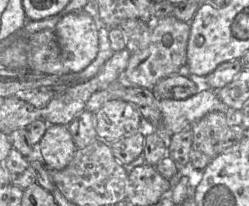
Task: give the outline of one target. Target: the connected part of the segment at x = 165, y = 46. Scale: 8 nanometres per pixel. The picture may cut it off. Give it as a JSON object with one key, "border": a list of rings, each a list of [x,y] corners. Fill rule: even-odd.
{"border":[[[166,16],[147,22],[151,27],[149,43],[145,48],[131,54],[124,77],[130,84],[152,89],[160,80],[177,72],[187,65],[187,47],[190,36],[190,23],[174,16]]]}

